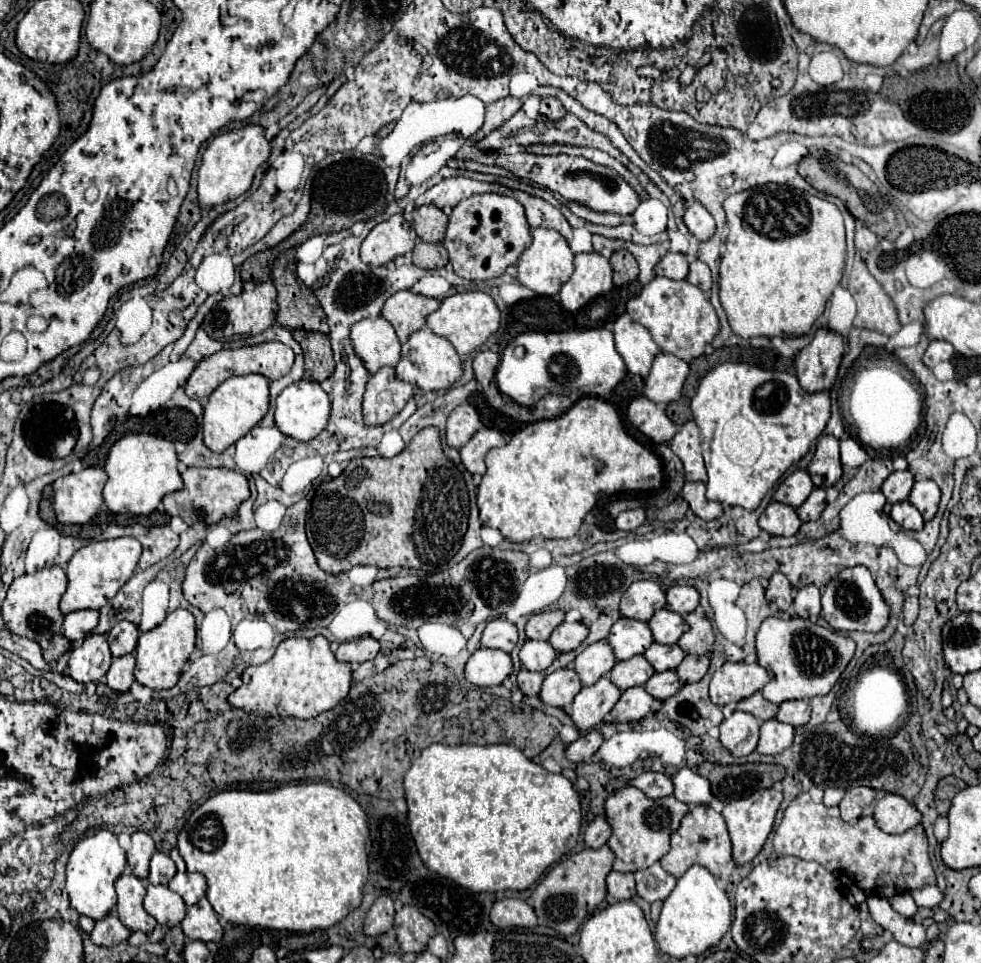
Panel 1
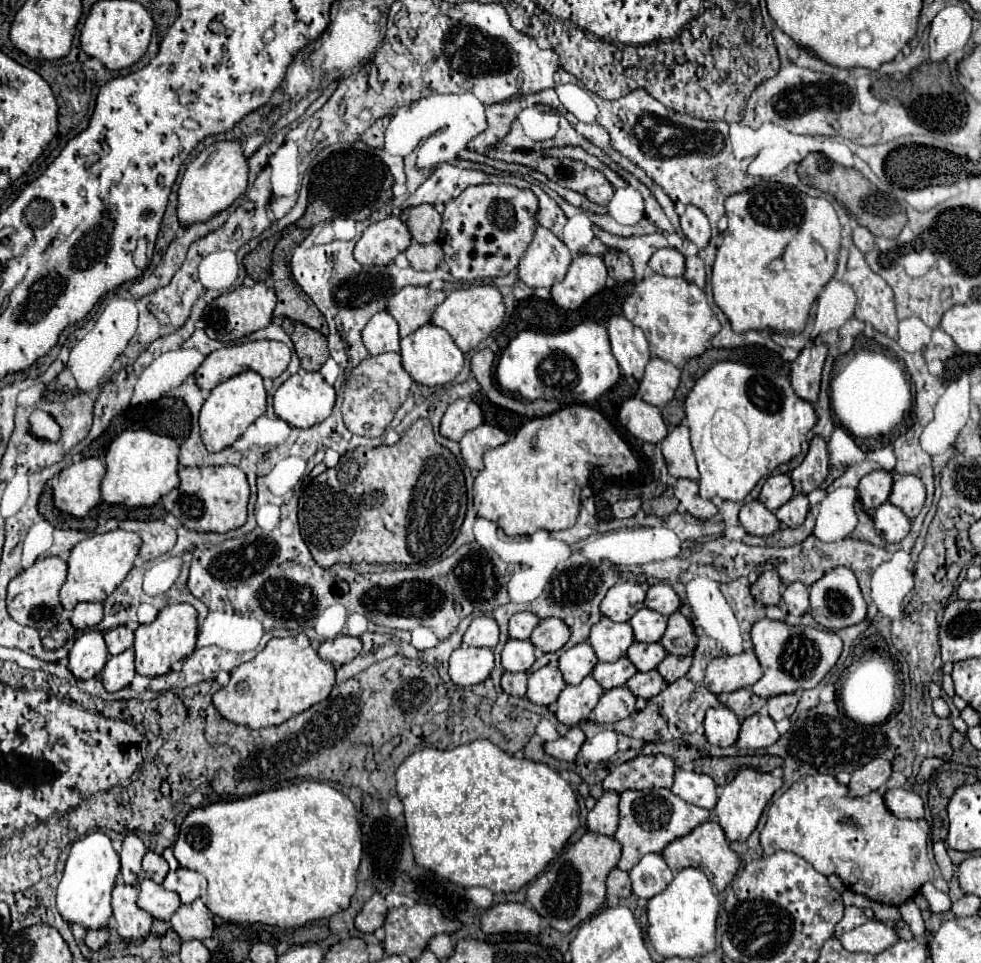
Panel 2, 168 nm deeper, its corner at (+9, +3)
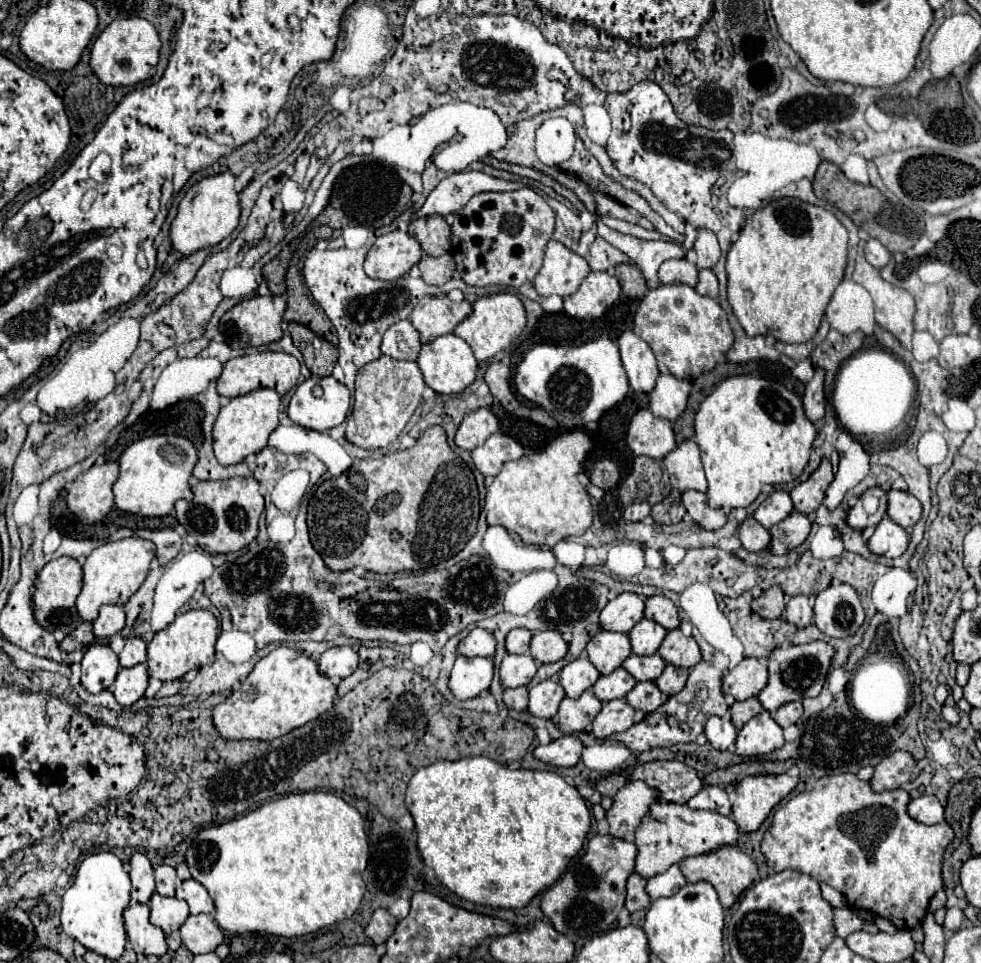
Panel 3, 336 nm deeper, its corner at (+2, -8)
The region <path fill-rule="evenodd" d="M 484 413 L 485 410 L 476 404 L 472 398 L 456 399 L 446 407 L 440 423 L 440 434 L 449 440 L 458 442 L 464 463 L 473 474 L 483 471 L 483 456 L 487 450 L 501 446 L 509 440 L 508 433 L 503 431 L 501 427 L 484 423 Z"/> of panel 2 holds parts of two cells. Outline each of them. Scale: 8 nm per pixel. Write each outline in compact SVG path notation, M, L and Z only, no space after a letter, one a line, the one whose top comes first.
M472 398L456 399L446 407L440 423L440 434L449 440L460 442L467 432L484 424L485 410Z
M481 424L475 430L467 432L458 442L464 463L473 474L483 471L483 456L489 449L508 442L509 435L501 427L492 424Z

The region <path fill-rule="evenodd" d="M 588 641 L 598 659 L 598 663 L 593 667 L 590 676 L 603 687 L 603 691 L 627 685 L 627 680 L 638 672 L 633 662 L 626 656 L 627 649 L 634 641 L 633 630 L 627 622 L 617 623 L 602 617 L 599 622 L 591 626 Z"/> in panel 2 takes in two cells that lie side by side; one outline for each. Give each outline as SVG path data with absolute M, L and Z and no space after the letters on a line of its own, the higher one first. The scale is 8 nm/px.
M602 617L591 626L588 641L598 662L615 662L626 656L627 649L633 644L633 630L627 622L617 623Z
M623 656L615 662L598 662L590 676L603 687L603 691L606 691L627 685L627 680L637 672L633 662L627 656Z

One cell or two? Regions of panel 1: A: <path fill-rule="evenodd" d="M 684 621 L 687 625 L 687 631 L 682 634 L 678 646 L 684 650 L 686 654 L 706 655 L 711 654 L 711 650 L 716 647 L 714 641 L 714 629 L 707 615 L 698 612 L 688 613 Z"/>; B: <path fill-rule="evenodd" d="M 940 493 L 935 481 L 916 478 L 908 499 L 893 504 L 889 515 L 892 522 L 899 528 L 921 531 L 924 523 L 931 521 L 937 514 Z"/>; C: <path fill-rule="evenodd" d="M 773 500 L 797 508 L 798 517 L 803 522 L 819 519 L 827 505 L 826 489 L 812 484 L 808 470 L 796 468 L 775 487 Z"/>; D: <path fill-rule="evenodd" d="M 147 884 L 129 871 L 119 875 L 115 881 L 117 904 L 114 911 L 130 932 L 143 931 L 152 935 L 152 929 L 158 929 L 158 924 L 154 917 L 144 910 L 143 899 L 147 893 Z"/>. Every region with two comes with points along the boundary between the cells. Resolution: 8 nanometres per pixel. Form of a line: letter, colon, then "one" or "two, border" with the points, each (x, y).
A: one
B: two, border (907, 499), (921, 514), (924, 522)
C: two, border (815, 486), (803, 502), (796, 507)
D: one

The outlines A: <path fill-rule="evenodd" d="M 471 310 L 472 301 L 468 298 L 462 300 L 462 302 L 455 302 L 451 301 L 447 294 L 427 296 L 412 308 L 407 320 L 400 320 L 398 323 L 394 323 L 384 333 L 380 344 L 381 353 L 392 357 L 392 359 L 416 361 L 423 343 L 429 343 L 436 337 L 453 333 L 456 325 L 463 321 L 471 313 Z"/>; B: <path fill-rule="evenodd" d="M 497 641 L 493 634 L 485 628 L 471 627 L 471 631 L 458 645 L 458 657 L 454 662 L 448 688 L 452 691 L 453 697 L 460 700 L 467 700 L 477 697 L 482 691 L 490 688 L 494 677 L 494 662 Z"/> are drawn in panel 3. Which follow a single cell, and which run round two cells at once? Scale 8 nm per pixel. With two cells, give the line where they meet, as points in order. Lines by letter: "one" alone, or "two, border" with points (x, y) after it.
A: two, border (408, 318), (409, 323), (418, 333), (419, 340), (422, 343)
B: two, border (459, 654), (469, 657), (486, 656), (492, 658)

